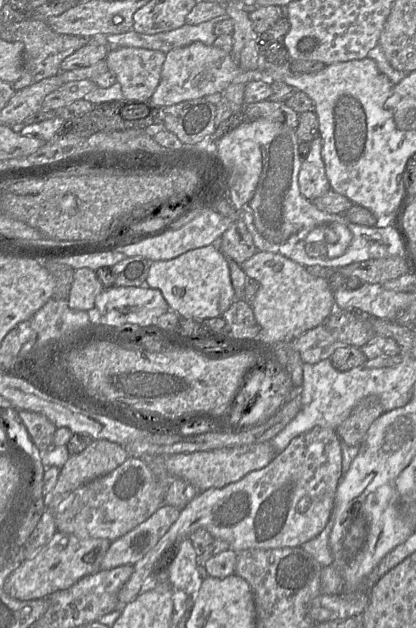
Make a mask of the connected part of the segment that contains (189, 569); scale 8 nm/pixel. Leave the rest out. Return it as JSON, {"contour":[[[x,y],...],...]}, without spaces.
{"contour":[[[185,538],[178,544],[178,552],[167,569],[167,580],[176,591],[184,591],[198,568],[199,555],[192,542]]]}

